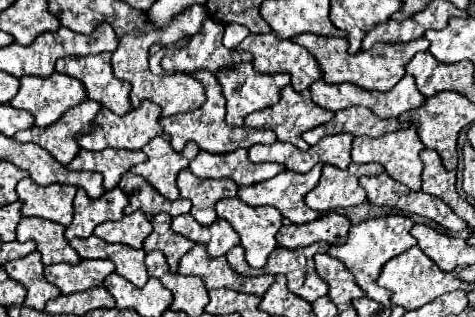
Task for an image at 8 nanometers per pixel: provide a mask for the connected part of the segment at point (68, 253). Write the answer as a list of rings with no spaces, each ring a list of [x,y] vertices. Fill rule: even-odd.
[[[23,217],[17,227],[17,241],[35,241],[37,251],[43,255],[43,265],[53,263],[81,263],[81,257],[71,249],[65,239],[65,227],[39,217]]]

